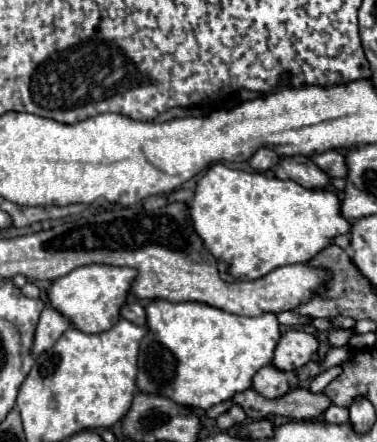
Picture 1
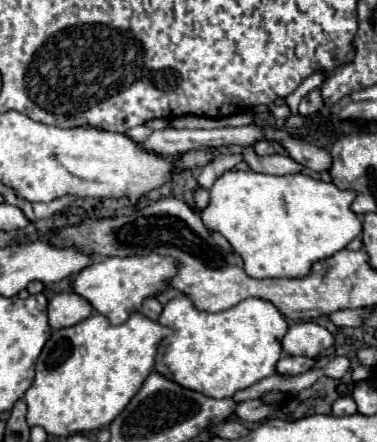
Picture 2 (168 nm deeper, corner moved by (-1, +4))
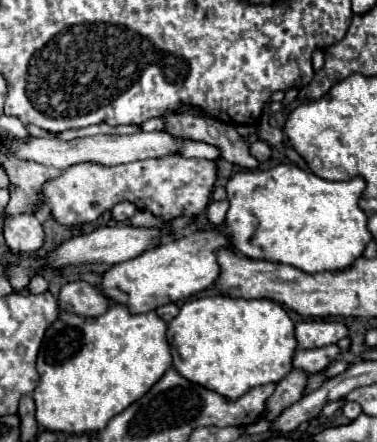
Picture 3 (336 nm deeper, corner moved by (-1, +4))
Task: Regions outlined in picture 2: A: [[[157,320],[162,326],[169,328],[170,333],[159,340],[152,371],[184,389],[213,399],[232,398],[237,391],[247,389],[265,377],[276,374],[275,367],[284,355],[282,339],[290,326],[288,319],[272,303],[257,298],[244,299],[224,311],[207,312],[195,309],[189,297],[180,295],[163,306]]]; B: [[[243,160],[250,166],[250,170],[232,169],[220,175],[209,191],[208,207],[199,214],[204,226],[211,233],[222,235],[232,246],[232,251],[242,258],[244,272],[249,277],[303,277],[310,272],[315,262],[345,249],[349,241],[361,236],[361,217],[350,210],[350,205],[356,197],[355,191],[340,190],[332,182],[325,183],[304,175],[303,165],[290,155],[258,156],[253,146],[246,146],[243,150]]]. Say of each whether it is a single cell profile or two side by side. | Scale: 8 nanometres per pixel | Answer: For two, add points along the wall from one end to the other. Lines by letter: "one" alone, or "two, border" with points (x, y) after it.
A: one
B: two, border (250, 170), (277, 175), (301, 172)

